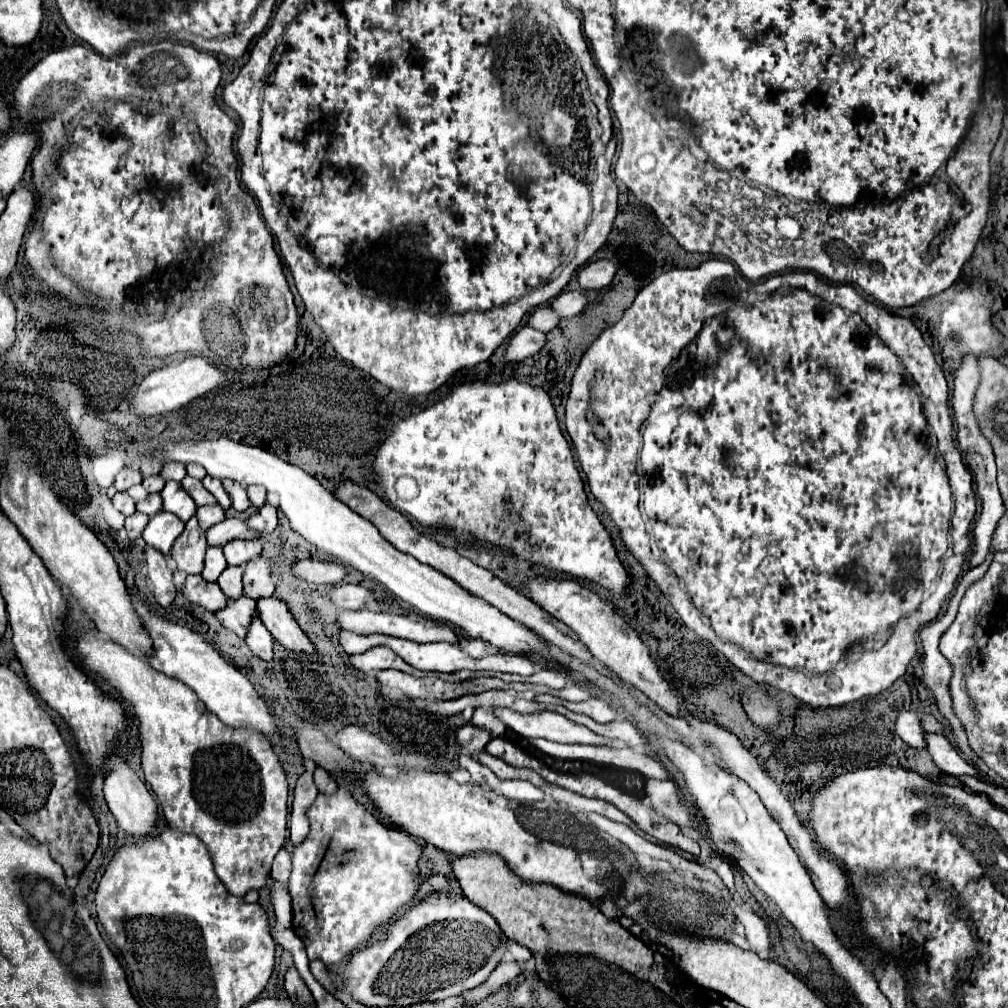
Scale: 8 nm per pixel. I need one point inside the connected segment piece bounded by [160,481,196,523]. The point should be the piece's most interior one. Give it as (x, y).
(175, 500)

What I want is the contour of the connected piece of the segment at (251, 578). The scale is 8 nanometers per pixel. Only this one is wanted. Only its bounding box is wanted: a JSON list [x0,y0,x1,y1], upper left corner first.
[242,557,274,601]

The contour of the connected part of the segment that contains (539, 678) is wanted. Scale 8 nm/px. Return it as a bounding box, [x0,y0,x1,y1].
[530,669,568,689]

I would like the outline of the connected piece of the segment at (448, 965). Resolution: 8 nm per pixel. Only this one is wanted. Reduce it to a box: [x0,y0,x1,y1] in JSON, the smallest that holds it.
[342,893,506,1007]

